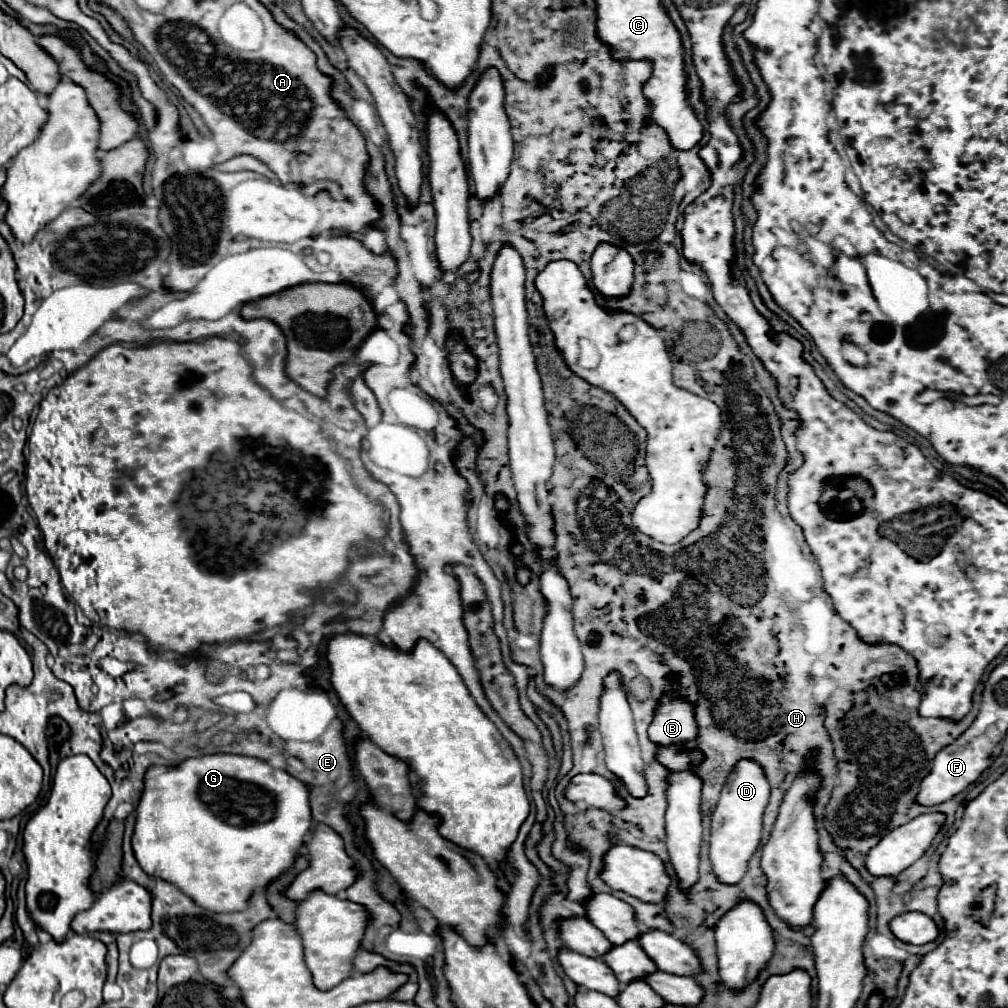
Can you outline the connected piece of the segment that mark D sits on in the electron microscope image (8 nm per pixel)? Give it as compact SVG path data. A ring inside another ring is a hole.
M742 758L722 786L720 800L710 820L710 862L720 882L736 884L748 870L748 860L762 838L762 814L770 800L770 784L764 768L754 758Z

